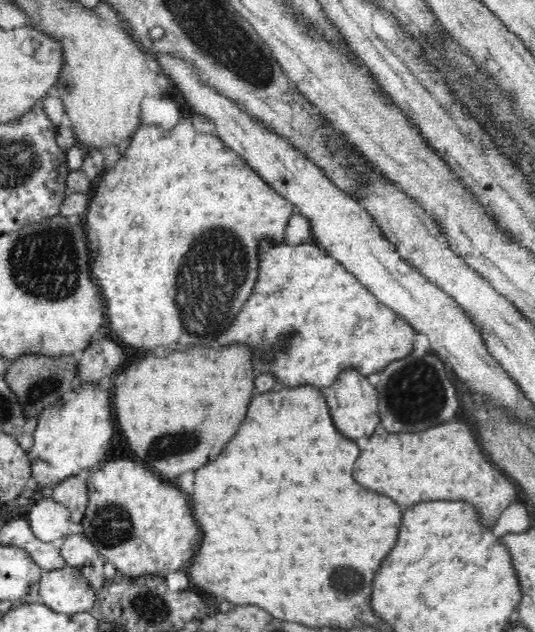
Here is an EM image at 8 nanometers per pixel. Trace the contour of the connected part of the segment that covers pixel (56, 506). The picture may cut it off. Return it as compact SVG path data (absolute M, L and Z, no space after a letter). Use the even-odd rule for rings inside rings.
M51 498L34 502L28 520L36 538L44 542L60 544L65 537L71 535L70 511Z

